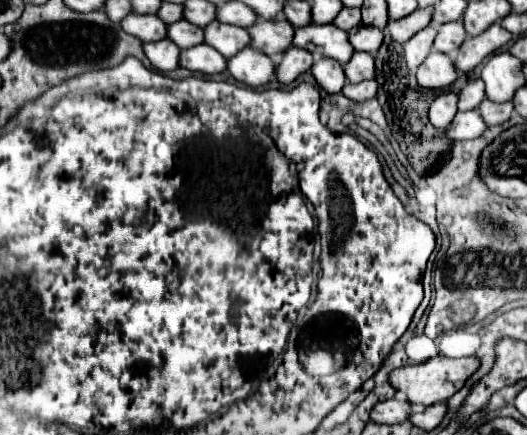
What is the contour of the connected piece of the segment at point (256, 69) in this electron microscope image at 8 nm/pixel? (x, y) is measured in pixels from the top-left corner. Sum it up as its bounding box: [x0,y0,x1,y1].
[228,48,274,88]

